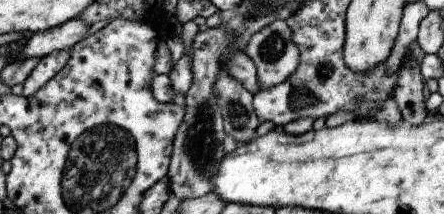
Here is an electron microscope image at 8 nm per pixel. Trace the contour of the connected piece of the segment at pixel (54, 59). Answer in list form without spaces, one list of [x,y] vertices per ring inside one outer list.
[[[62,50],[59,53],[52,53],[44,56],[35,68],[27,75],[21,86],[23,96],[30,97],[38,90],[42,89],[54,74],[62,69],[62,66],[70,57],[70,50]]]

